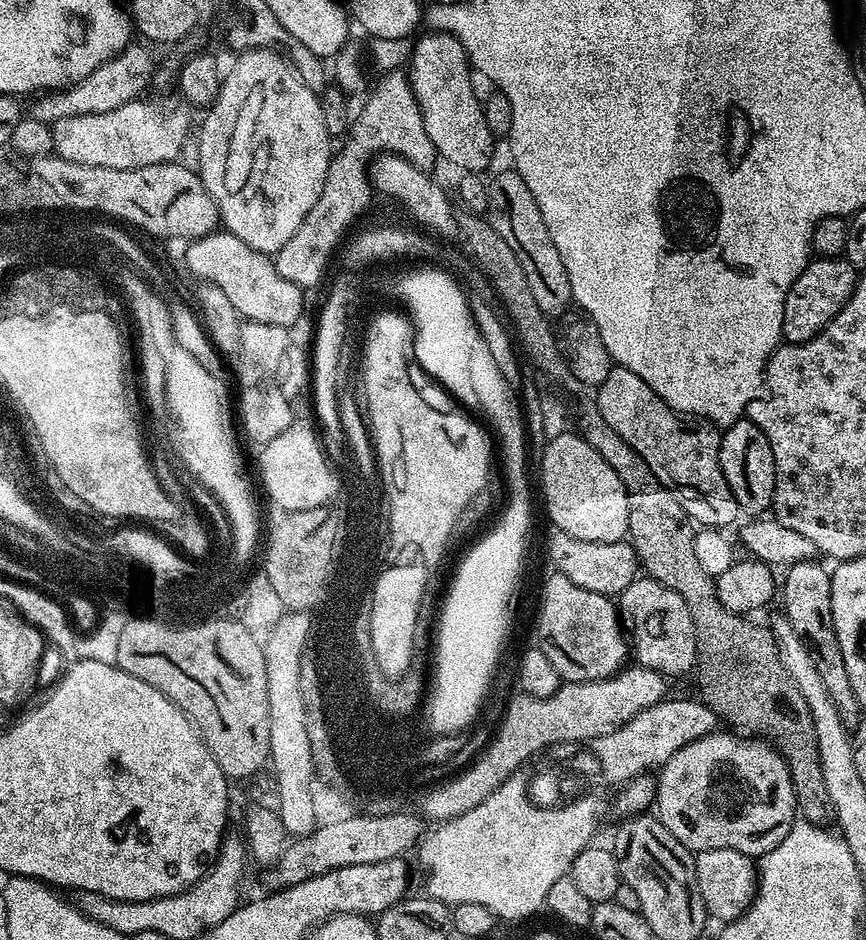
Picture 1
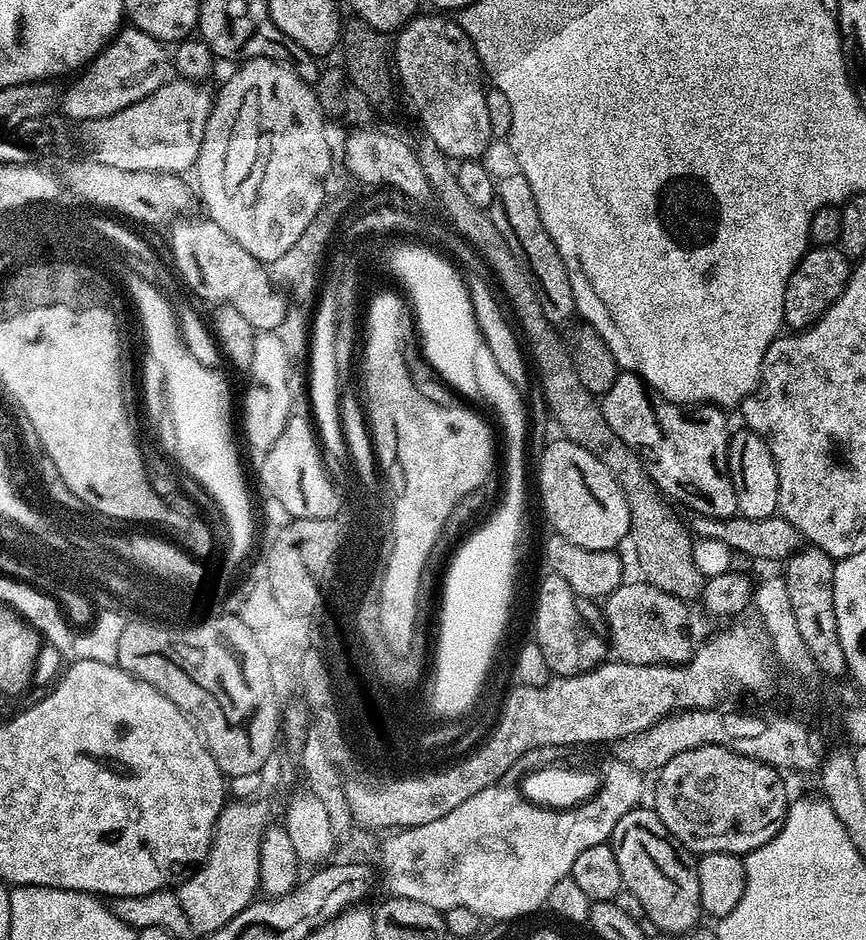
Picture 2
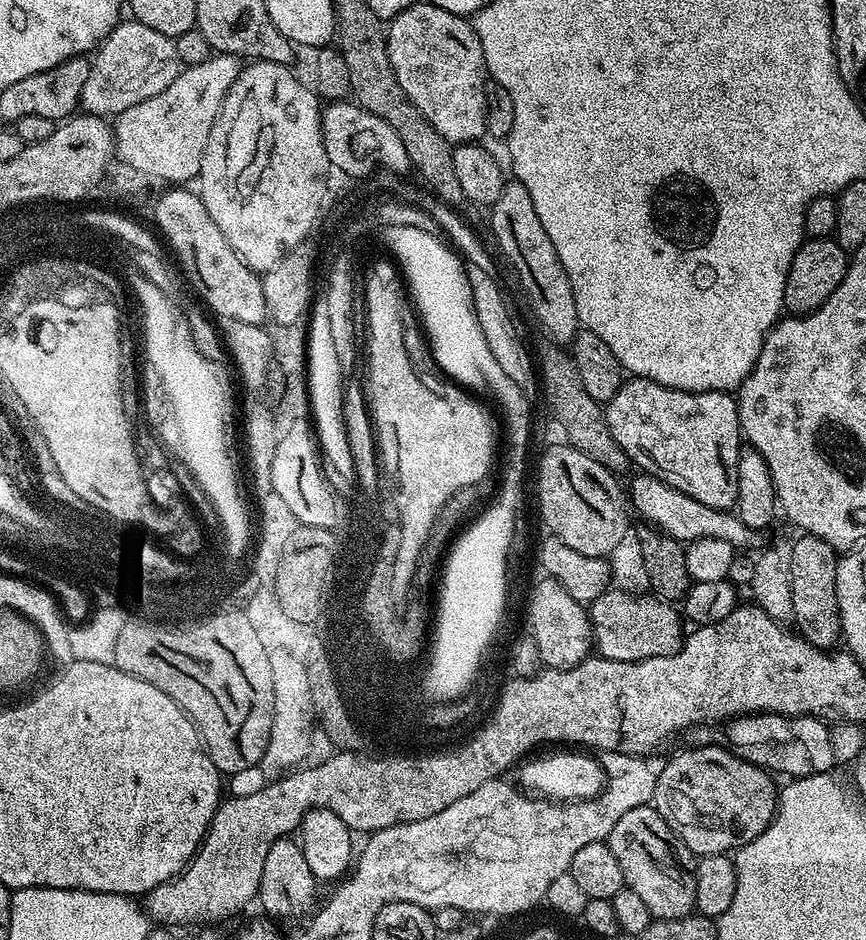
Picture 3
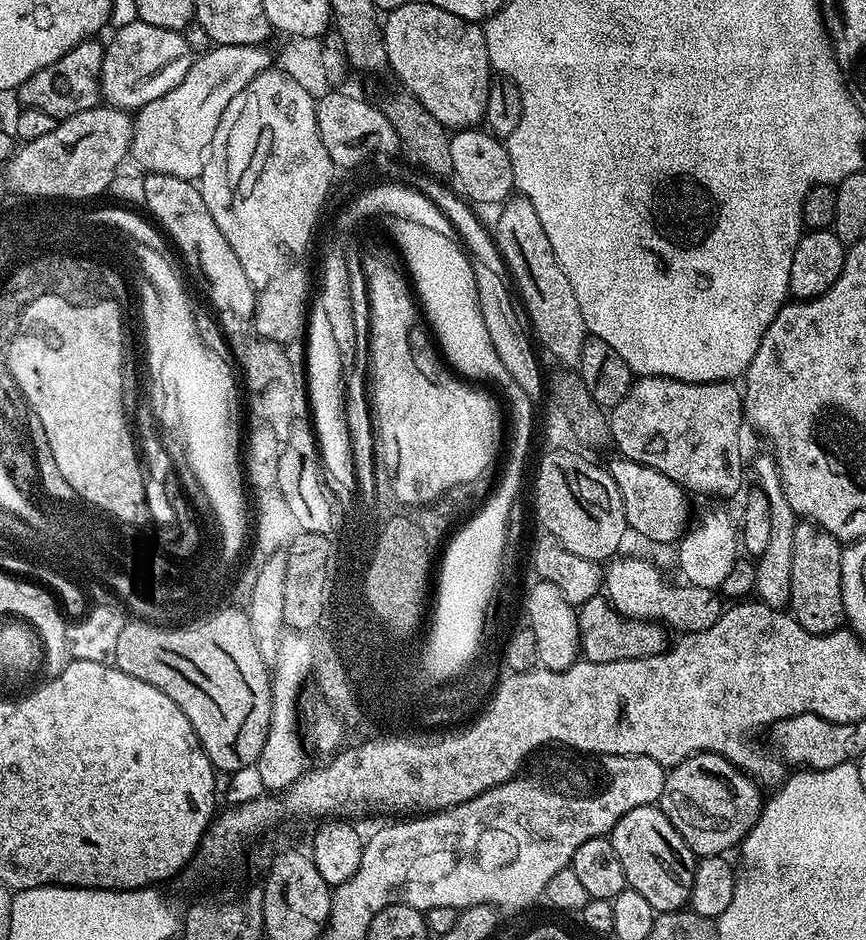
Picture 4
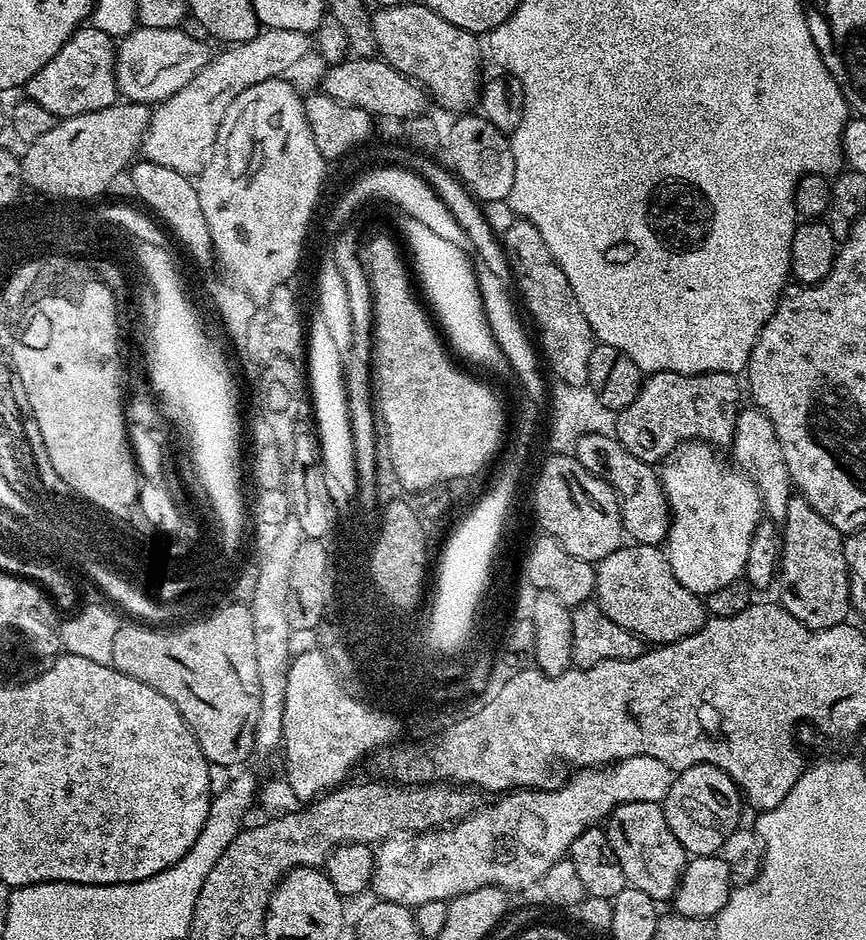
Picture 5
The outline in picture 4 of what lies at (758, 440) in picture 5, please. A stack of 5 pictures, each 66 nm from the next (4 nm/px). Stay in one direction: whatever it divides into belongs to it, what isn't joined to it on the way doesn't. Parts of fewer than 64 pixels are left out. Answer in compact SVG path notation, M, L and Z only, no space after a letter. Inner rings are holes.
M771 454L756 456L750 460L750 472L756 475L759 491L766 494L770 502L770 542L766 542L766 550L755 557L756 587L755 595L759 603L778 608L787 609L790 604L790 562L794 562L794 530L798 517L790 502L786 502L786 494L782 490L782 478L776 465L776 459Z

